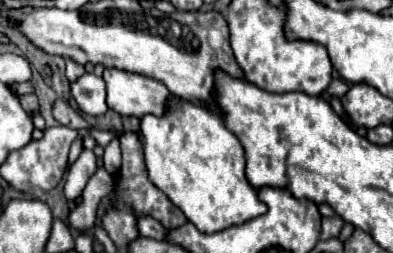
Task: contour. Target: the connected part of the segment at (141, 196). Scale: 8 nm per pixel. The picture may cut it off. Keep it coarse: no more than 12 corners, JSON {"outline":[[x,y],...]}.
{"outline":[[138,134],[120,136],[118,198],[176,228],[186,216],[150,180]]}

